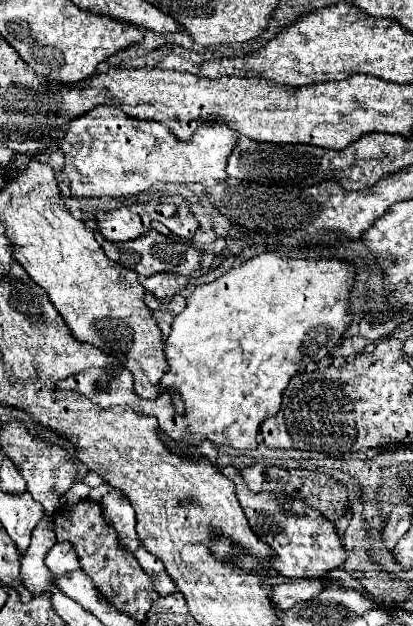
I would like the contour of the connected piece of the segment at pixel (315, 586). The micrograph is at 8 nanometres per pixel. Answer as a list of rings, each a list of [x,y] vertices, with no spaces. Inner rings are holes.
[[[321,578],[311,580],[299,580],[299,582],[279,582],[273,586],[271,598],[281,610],[293,608],[297,602],[305,602],[313,596],[317,596],[321,590],[331,586],[333,582],[321,582]]]

